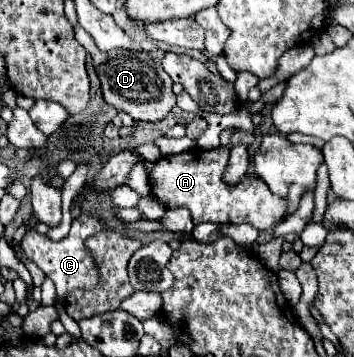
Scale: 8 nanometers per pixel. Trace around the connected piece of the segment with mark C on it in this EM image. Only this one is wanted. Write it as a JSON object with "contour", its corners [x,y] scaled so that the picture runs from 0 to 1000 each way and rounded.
{"contour":[[[229,602],[229,608],[206,613],[195,658],[184,669],[172,669],[167,681],[144,675],[133,658],[116,658],[93,641],[82,641],[71,653],[71,664],[59,675],[59,697],[155,793],[172,849],[189,843],[189,826],[201,815],[212,815],[212,810],[263,810],[280,793],[280,742],[268,737],[268,725],[257,725],[257,703],[246,703],[240,669],[251,669],[257,658],[268,658],[291,641],[302,641],[302,630],[291,625],[291,613],[280,602]]]}

